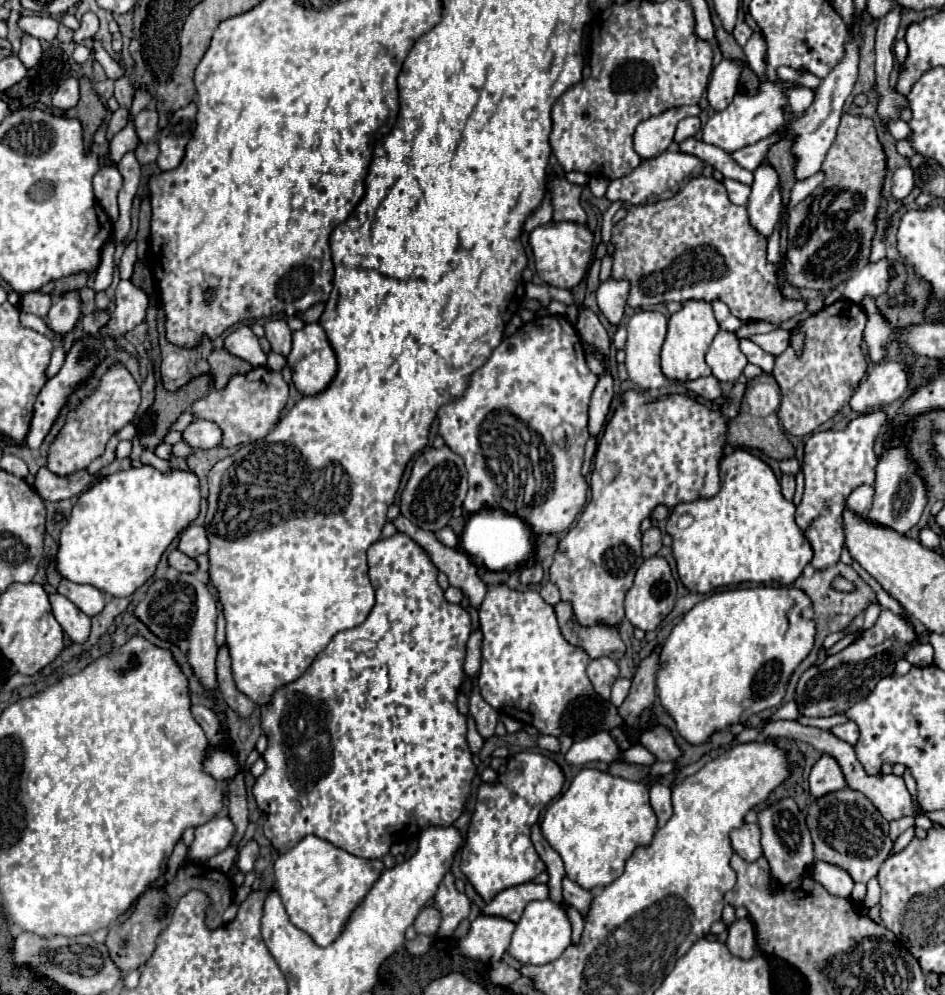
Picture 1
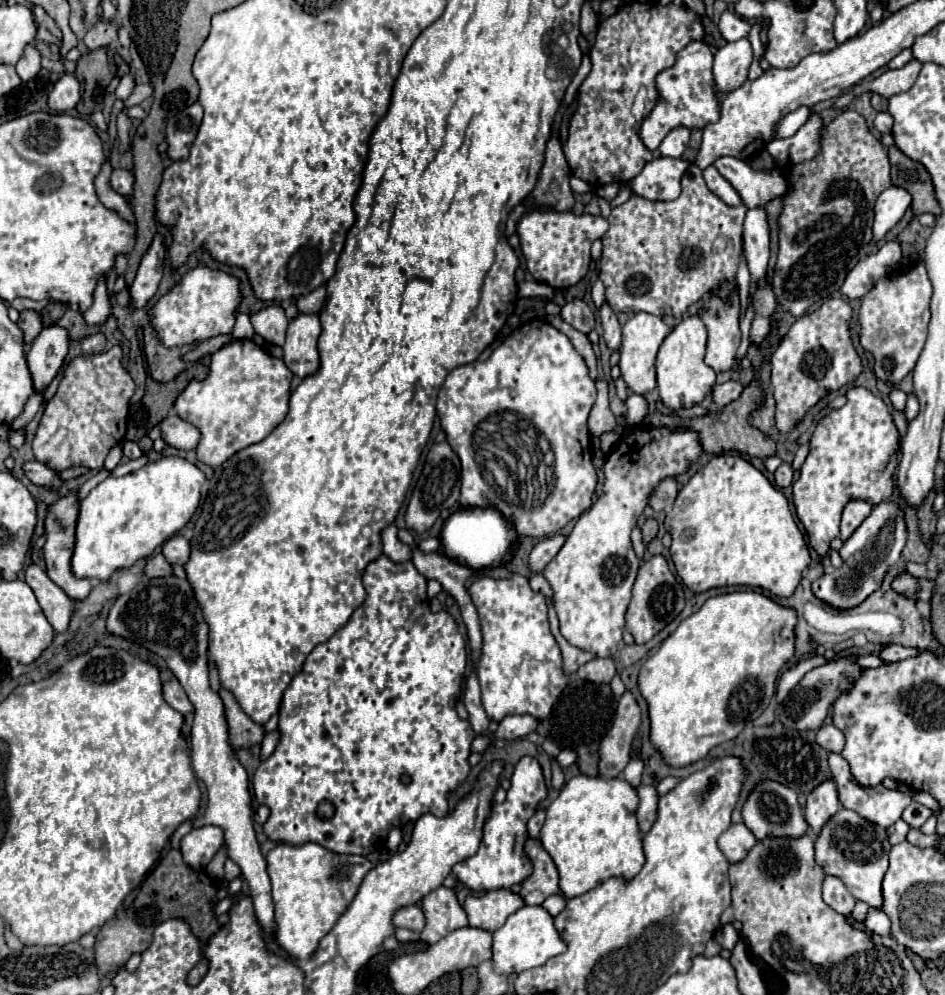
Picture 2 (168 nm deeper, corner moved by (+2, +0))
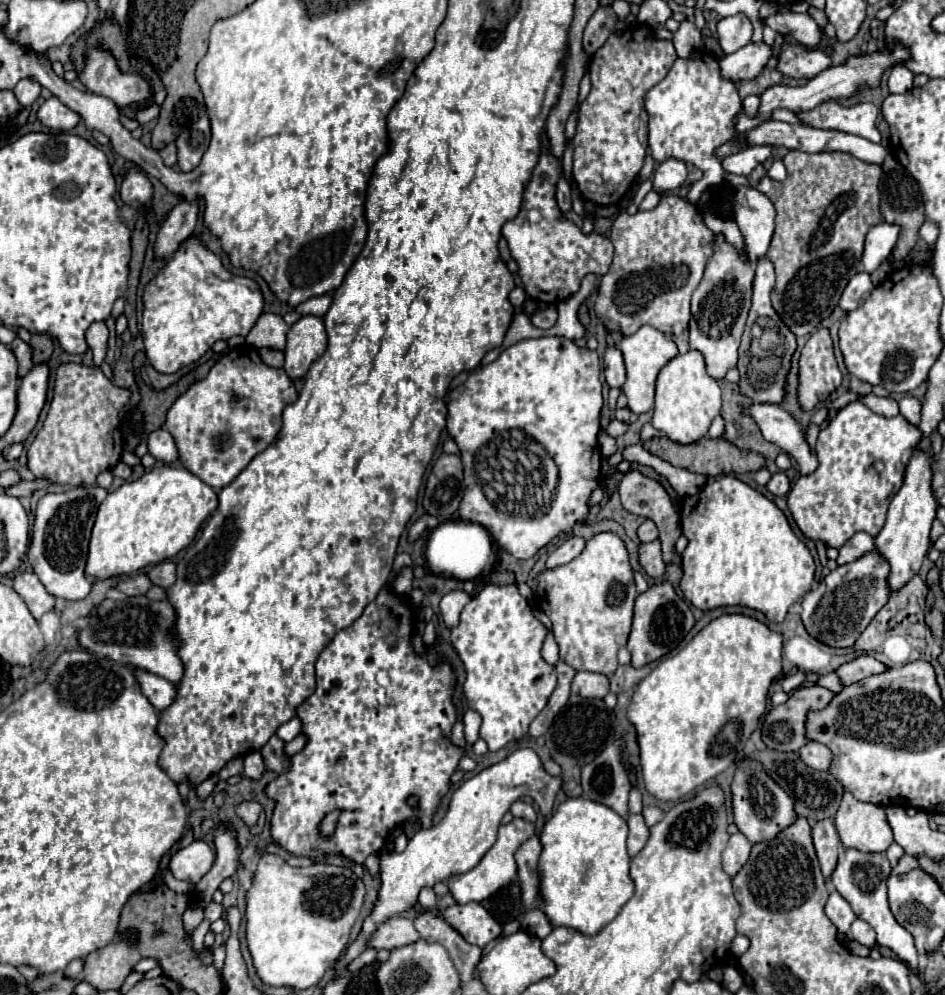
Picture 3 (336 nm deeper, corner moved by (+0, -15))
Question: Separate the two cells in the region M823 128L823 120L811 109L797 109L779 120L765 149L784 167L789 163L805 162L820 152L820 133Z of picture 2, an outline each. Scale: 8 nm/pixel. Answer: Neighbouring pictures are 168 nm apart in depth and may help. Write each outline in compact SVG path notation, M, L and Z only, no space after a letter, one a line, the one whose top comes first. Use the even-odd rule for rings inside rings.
M808 107L789 112L789 114L786 114L786 116L779 120L775 129L773 129L771 140L788 139L794 136L802 125L808 121L810 114L811 109L808 109Z
M816 113L810 114L808 121L788 139L771 140L765 149L783 166L799 164L816 157L820 152L820 133L825 128L823 120Z

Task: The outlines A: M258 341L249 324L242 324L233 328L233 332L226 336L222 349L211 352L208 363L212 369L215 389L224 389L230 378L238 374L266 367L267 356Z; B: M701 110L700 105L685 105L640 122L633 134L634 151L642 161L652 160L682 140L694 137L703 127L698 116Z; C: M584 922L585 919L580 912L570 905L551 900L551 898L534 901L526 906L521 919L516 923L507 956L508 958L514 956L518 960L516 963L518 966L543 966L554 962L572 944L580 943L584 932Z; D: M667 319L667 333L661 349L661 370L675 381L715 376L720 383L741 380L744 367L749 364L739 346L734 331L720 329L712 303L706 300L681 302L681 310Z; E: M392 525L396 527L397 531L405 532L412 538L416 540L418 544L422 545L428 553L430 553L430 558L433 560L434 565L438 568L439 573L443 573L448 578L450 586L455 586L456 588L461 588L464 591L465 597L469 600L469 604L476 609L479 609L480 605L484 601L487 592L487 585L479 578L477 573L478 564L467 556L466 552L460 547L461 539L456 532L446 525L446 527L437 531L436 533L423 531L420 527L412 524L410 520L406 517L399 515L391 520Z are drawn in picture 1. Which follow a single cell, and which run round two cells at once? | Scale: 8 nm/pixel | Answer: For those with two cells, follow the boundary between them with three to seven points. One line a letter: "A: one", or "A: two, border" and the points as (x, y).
A: two, border (224, 346), (230, 353), (240, 357), (253, 368)
B: two, border (697, 116), (687, 115), (677, 122), (673, 135), (674, 144)
C: two, border (566, 905), (567, 915), (571, 924), (570, 939), (572, 943)
D: two, border (720, 329), (704, 354), (704, 361), (712, 374)
E: two, border (435, 533), (435, 537), (445, 545), (450, 547), (459, 546)

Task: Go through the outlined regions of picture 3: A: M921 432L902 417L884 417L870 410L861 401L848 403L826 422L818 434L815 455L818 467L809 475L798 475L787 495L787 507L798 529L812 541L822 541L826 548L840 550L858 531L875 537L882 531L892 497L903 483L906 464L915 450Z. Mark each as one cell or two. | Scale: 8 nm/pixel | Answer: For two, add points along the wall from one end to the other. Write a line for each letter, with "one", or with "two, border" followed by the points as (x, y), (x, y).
A: one

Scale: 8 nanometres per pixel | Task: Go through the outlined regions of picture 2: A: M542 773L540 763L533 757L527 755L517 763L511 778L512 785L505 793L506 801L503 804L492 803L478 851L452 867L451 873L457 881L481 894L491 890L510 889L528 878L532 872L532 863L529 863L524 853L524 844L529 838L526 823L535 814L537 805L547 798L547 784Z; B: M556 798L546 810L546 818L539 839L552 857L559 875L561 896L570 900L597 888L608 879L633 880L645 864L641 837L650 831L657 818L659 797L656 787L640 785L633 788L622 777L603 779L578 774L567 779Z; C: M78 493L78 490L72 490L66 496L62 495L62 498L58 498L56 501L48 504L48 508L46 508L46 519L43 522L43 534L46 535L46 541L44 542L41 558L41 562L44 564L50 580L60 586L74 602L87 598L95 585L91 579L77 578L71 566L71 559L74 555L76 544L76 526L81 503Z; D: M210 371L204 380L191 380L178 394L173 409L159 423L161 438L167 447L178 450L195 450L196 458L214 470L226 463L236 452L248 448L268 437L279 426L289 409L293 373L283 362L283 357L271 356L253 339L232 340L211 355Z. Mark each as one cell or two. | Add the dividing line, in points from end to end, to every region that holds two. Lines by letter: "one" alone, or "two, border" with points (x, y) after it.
A: one
B: two, border (637, 788), (635, 818), (641, 835)
C: one
D: two, border (172, 410), (182, 419), (191, 423), (199, 432), (199, 439), (195, 449)

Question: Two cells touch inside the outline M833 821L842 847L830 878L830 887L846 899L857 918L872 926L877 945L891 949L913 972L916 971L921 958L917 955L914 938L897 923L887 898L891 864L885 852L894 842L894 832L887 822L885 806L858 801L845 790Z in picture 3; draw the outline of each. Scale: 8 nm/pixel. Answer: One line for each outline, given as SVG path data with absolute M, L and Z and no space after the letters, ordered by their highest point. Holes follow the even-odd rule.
M848 790L833 821L843 848L885 854L894 842L885 806L858 801Z
M843 848L839 850L838 862L830 878L830 887L846 899L857 918L870 924L875 932L877 945L891 949L899 959L914 972L921 959L917 955L912 935L897 923L892 915L887 898L887 879L891 875L890 860L883 853L865 853L860 850Z

